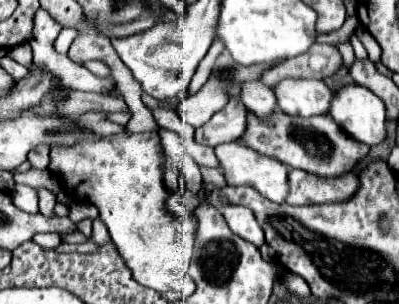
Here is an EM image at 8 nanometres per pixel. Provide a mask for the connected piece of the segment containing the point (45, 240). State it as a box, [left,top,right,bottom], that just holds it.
[34,234,62,248]

